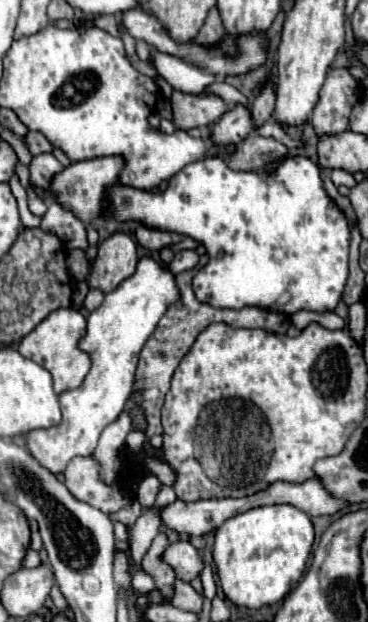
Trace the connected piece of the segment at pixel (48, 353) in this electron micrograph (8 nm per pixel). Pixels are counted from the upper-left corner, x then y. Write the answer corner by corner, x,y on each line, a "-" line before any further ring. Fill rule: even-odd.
73,308
55,310
51,312
51,316
47,316
47,320
43,320
43,324
39,324
39,328
35,328
35,332
29,332
17,346
17,350
23,356
35,360
37,364
43,364
43,368
51,372
57,394
77,388
83,382
85,374
89,372
91,358
87,352
79,348
79,340
85,334
85,326
87,326
85,316
79,310

